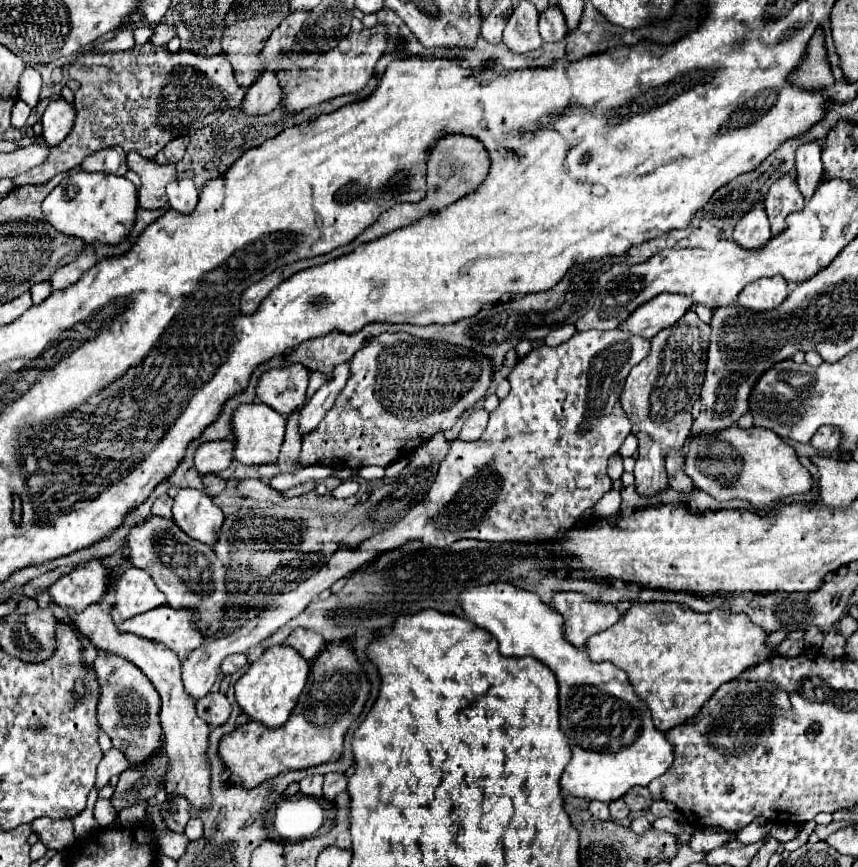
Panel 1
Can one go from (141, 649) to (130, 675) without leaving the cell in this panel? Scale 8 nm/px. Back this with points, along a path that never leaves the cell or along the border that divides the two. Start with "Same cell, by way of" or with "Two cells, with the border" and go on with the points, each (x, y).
Two cells, with the border (118, 656), (126, 658), (129, 662), (132, 662), (132, 665), (140, 668), (149, 681)

